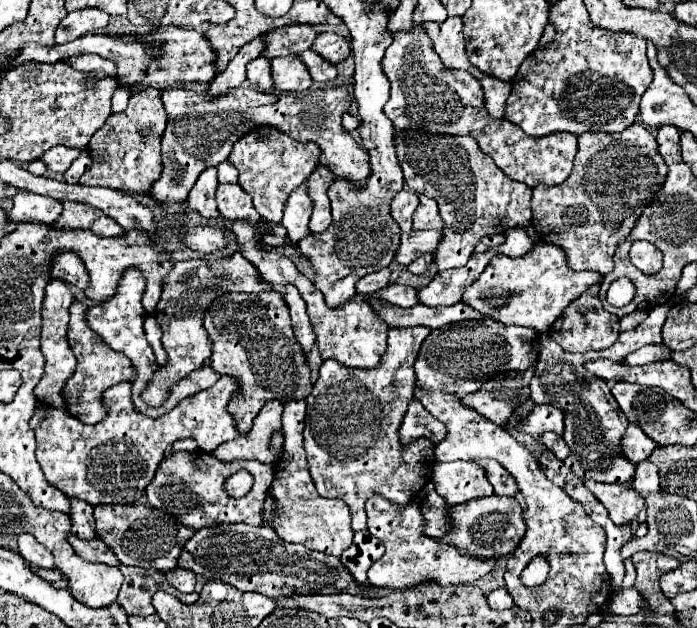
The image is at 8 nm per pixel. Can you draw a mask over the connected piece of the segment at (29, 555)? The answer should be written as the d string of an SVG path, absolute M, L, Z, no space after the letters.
M30 533L18 535L18 553L20 553L30 565L54 569L52 553L50 553L44 545L40 545L36 539L32 539Z

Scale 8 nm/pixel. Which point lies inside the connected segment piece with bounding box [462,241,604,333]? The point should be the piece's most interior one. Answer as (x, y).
(540, 283)

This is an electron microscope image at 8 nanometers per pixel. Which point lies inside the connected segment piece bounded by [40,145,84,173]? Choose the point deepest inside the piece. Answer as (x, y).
(59, 158)

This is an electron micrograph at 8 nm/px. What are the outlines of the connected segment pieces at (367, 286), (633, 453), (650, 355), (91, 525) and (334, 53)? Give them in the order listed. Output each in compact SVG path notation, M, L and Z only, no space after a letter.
M380 269L380 271L368 273L356 283L356 293L372 295L372 293L376 293L388 285L388 277L390 277L390 269Z
M628 425L628 431L624 433L624 455L628 455L628 459L632 459L632 463L640 463L642 459L648 459L648 455L656 449L658 445L652 443L652 439L648 439L644 435L644 431L640 431L640 427L636 425Z
M664 343L646 345L646 347L630 353L624 359L624 365L646 365L646 363L652 363L652 361L666 361L670 357L672 357L672 351Z
M70 499L70 517L72 517L72 535L84 541L96 539L96 519L92 513L92 505L80 499Z
M318 33L318 37L312 43L312 51L322 55L330 63L340 63L348 57L350 45L342 35L336 33Z

